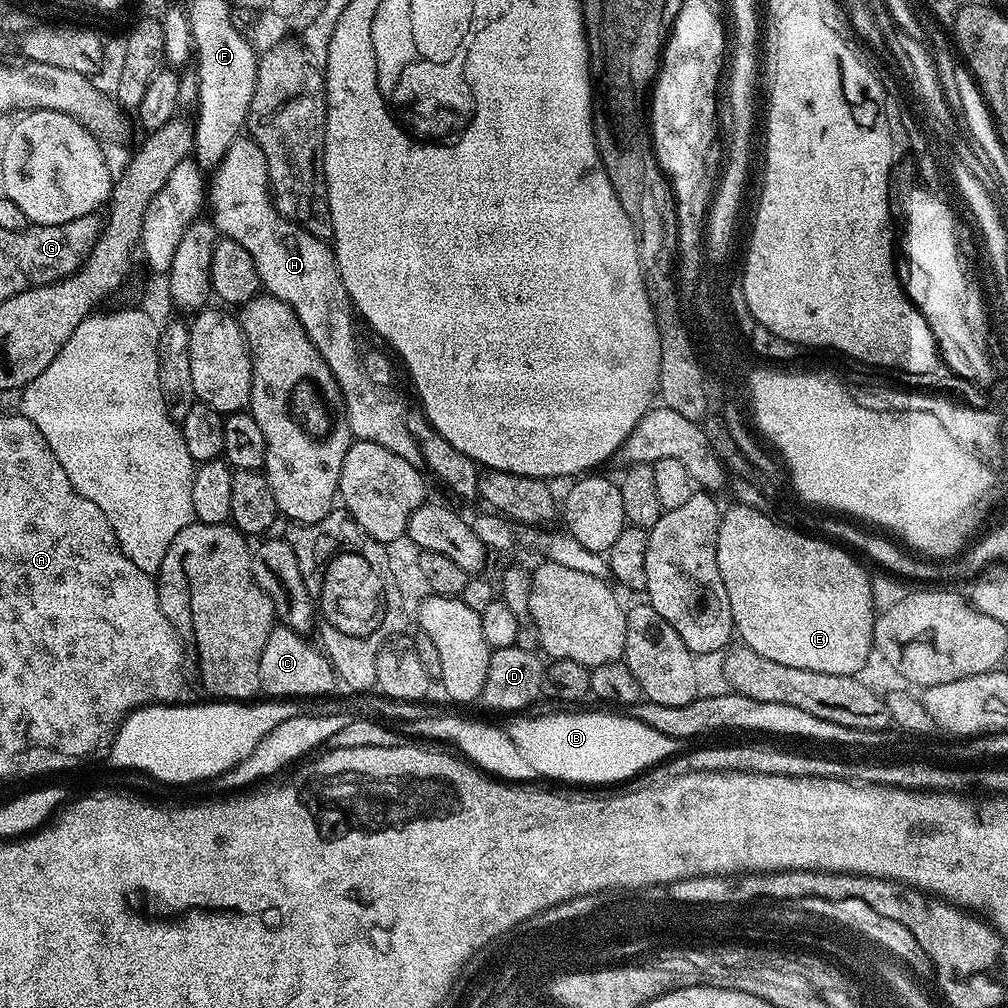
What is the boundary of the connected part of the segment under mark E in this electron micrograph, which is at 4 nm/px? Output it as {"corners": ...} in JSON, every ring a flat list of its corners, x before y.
{"corners":[[733,503,731,507,725,507,720,518,716,553,718,554,718,570,722,574,722,582,726,582,726,595,730,598,732,627,735,635,744,639,741,640,743,647,762,654,762,658,782,662,782,666,798,666,802,670,818,670,822,674,842,674,843,676,860,674,860,671,868,664,868,655,873,655,874,652,872,635,876,625,878,607,876,608,875,602,872,601,872,580,868,577,867,570,855,560,857,557,831,539,821,538,819,535,797,530,787,524,771,521,766,512,759,512,737,503]]}

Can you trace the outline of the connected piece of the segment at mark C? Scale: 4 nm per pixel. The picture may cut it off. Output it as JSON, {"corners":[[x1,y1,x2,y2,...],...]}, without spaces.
{"corners":[[277,626,273,628,270,638,266,638,266,650,262,650,262,662,258,662,258,678,260,679,260,692,268,698,311,698,327,697,332,687,337,687,336,672,332,668,328,657,315,643,308,641,307,635,298,633,293,628]]}

